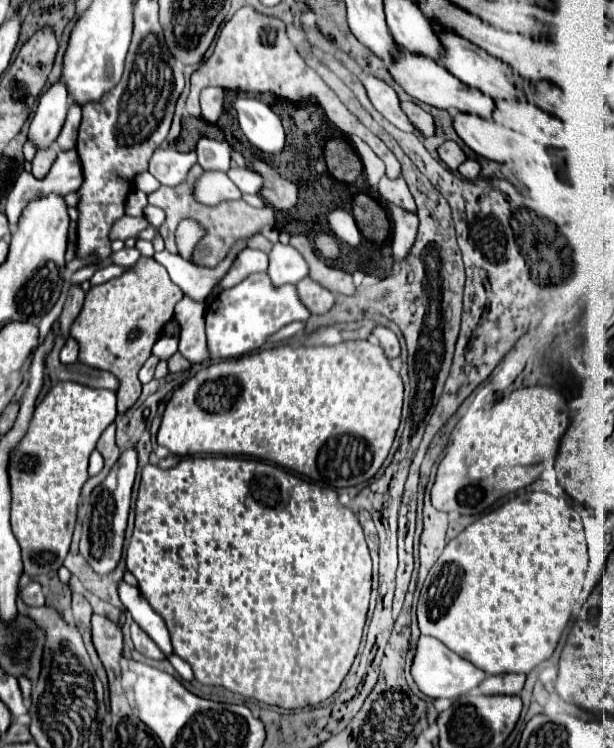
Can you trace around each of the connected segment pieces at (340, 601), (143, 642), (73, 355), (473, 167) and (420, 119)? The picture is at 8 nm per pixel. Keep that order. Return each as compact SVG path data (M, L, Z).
M192 456L180 460L168 470L150 464L144 466L136 500L134 534L126 552L126 564L128 572L136 576L138 588L148 604L164 618L174 652L192 666L194 678L200 684L224 686L230 692L242 694L244 698L254 698L270 706L276 704L278 708L286 710L318 706L340 688L356 658L372 592L372 558L362 526L356 514L338 502L338 494L332 488L306 482L280 466L266 464L262 460L228 456Z
M132 622L130 630L132 630L134 648L136 648L140 654L144 654L146 658L152 658L152 660L162 660L162 658L166 658L164 652L154 644L154 640L152 640L136 622Z
M68 338L60 352L60 360L64 364L72 364L72 362L76 362L76 358L78 358L78 342L74 338Z
M466 160L460 164L458 172L466 178L466 180L476 180L478 174L480 174L480 164L476 160Z
M400 102L400 108L404 110L404 114L408 116L410 124L424 136L424 138L430 138L434 136L434 120L428 112L424 112L418 104L414 102Z

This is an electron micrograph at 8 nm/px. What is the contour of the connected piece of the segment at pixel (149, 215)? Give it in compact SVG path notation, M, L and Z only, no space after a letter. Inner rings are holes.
M146 206L144 208L144 216L146 216L146 220L152 224L152 226L162 226L164 224L164 220L166 220L166 216L164 216L164 212L160 210L160 208L156 208L156 206Z

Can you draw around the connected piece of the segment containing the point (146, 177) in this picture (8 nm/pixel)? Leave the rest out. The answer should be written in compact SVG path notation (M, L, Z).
M140 172L134 180L134 186L136 186L136 190L142 190L144 194L152 194L160 188L160 182L150 172Z

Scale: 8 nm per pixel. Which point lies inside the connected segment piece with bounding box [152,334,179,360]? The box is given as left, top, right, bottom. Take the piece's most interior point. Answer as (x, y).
(164, 344)

